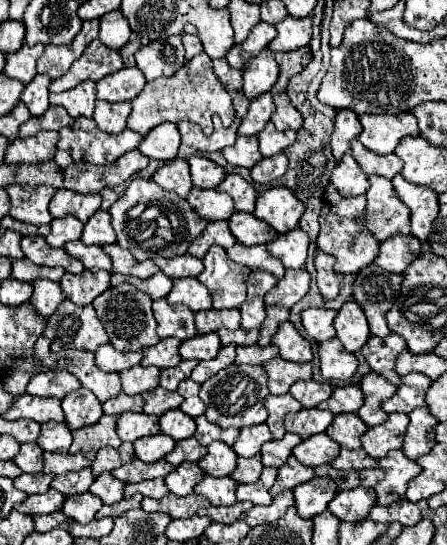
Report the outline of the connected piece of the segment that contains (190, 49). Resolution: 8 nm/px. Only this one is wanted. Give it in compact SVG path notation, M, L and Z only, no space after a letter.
M184 34L182 42L184 42L184 50L186 50L186 58L188 58L188 60L204 50L202 42L197 34Z

